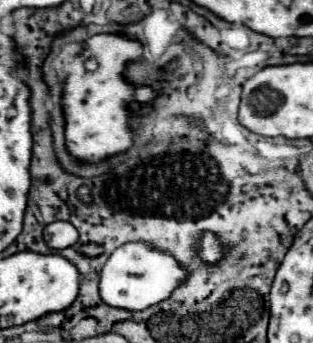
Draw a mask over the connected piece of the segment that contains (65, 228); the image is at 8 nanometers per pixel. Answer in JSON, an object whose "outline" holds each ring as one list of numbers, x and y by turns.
{"outline":[[61,221,61,237,59,237,59,245,51,245,51,249,67,249,71,245,75,245,79,241,79,233,77,229,71,225,69,221]]}

